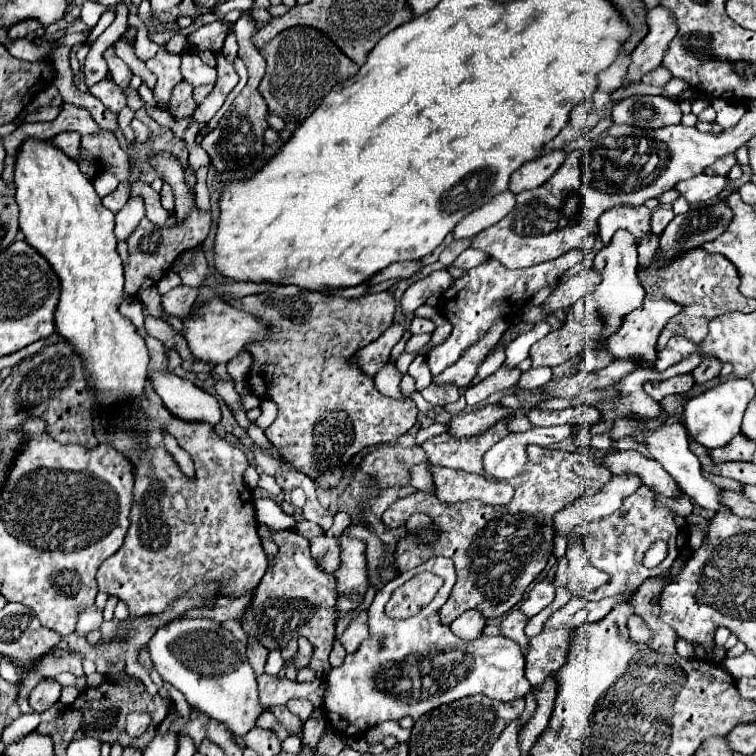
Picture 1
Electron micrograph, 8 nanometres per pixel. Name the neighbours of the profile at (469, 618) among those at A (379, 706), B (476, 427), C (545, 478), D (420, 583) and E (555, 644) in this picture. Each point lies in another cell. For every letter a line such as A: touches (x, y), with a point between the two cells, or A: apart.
A: touches (462, 638)
B: apart
C: touches (461, 614)
D: apart
E: apart

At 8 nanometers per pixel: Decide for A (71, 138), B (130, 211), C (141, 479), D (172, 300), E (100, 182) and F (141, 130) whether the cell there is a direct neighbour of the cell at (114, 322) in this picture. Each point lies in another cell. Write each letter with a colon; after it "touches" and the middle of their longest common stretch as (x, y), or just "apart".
A: touches (62, 150)
B: touches (115, 228)
C: touches (123, 402)
D: apart
E: touches (94, 189)
F: apart

